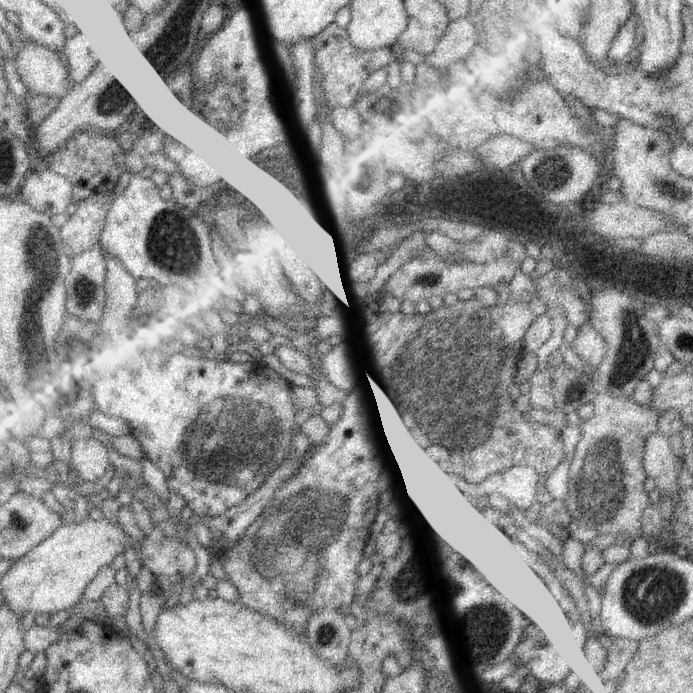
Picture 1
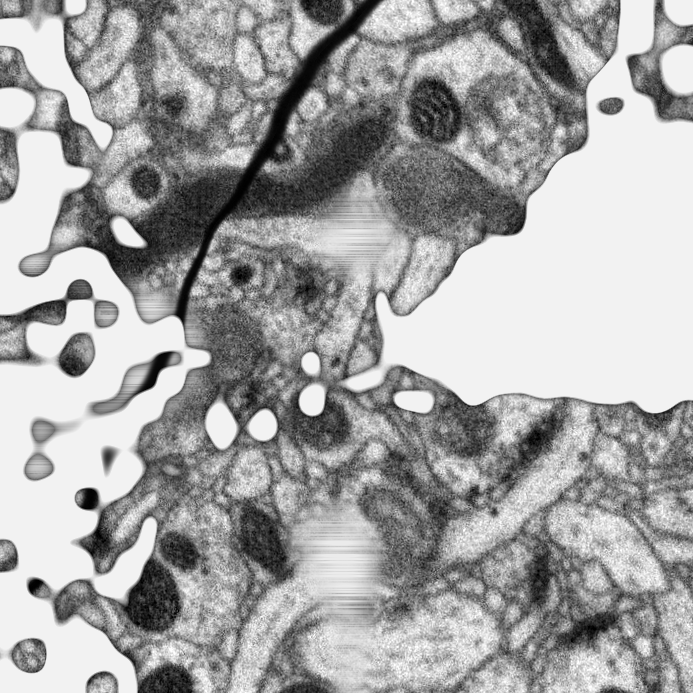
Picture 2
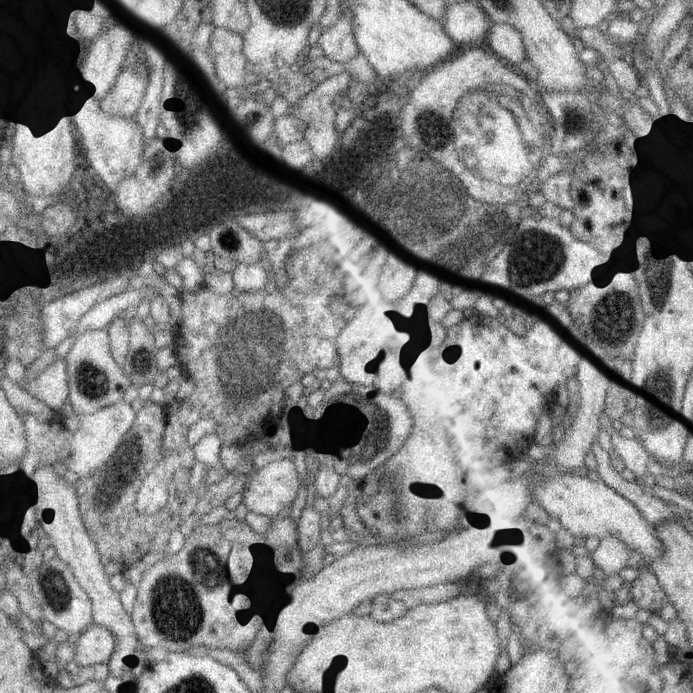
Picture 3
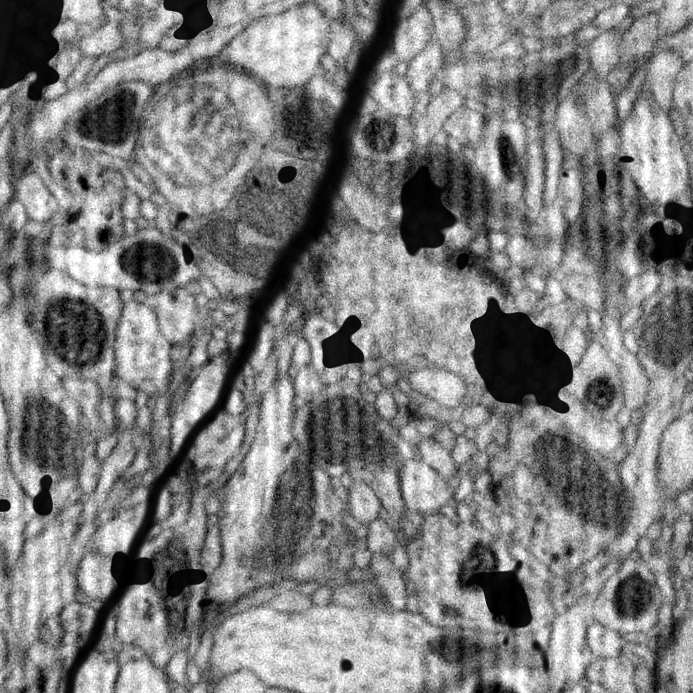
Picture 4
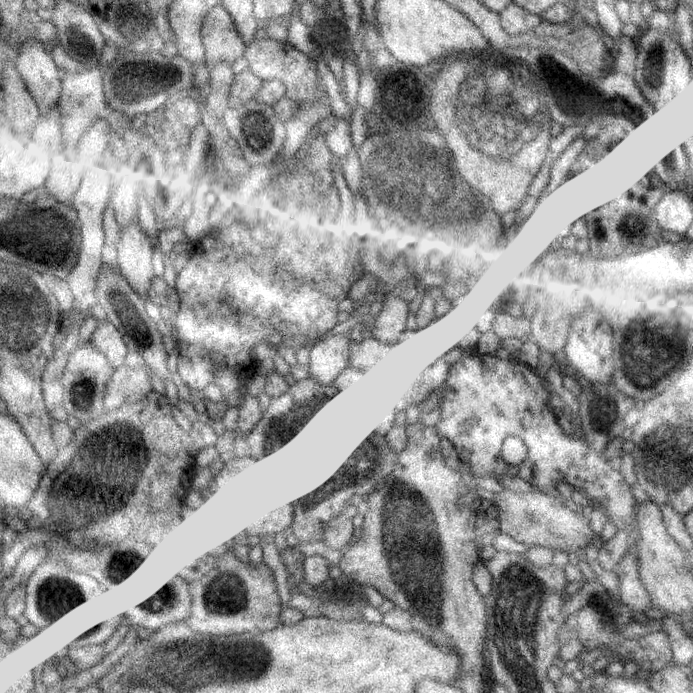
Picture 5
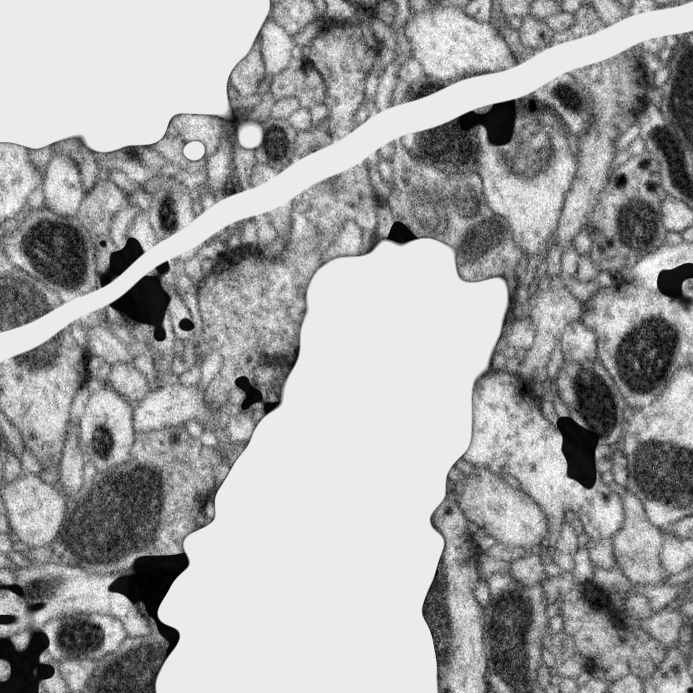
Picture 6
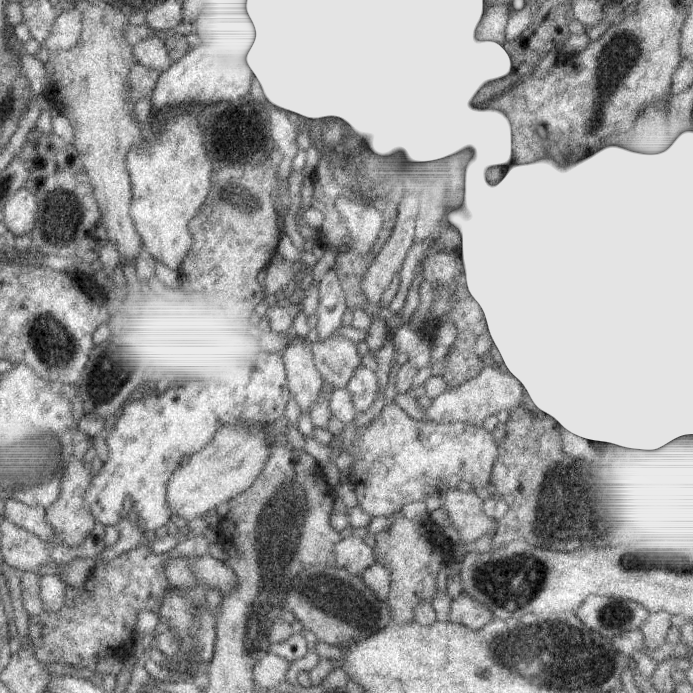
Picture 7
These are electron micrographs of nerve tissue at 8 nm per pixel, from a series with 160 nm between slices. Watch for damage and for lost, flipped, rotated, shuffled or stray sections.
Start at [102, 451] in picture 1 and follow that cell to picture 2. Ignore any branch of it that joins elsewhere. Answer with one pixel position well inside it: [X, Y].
[611, 457]

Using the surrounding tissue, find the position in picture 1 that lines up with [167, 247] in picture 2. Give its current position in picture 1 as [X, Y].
[528, 237]

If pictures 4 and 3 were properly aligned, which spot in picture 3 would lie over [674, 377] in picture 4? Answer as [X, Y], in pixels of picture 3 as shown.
[27, 377]

